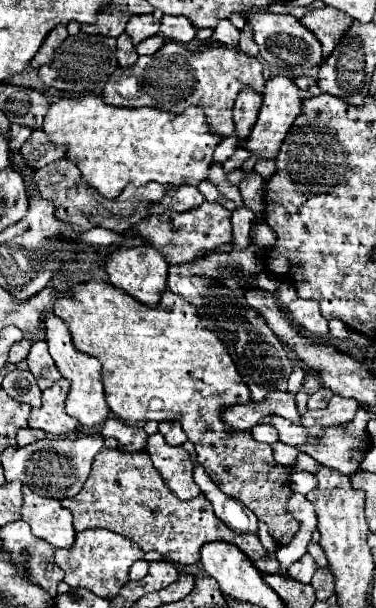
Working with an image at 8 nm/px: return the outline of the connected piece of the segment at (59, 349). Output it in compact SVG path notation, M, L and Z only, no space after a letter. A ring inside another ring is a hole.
M47 313L43 319L45 325L45 341L49 345L49 353L59 369L59 373L71 381L71 389L67 395L67 413L75 419L79 419L81 425L93 427L99 421L105 421L109 415L109 407L105 403L105 393L103 393L103 381L101 381L101 363L95 357L89 357L81 351L75 349L71 341L71 333L67 323L63 323L55 313Z

